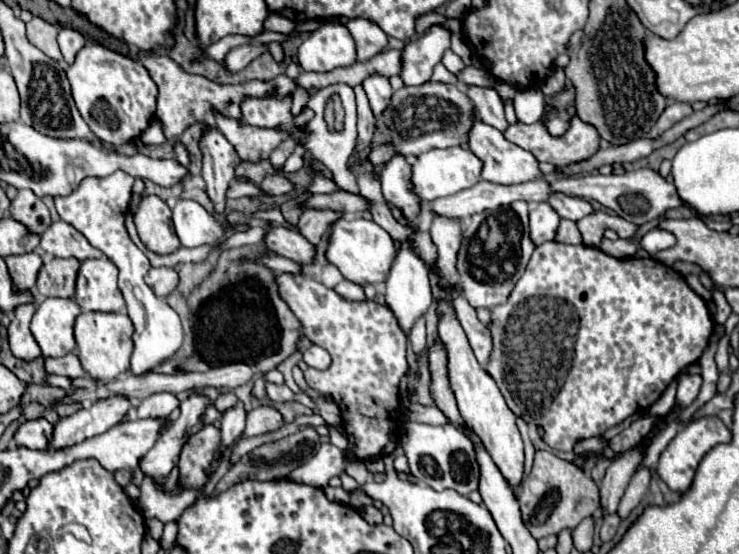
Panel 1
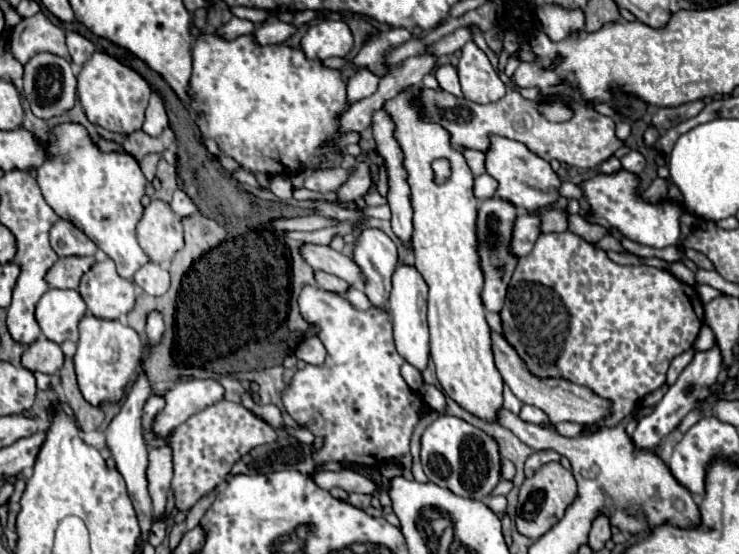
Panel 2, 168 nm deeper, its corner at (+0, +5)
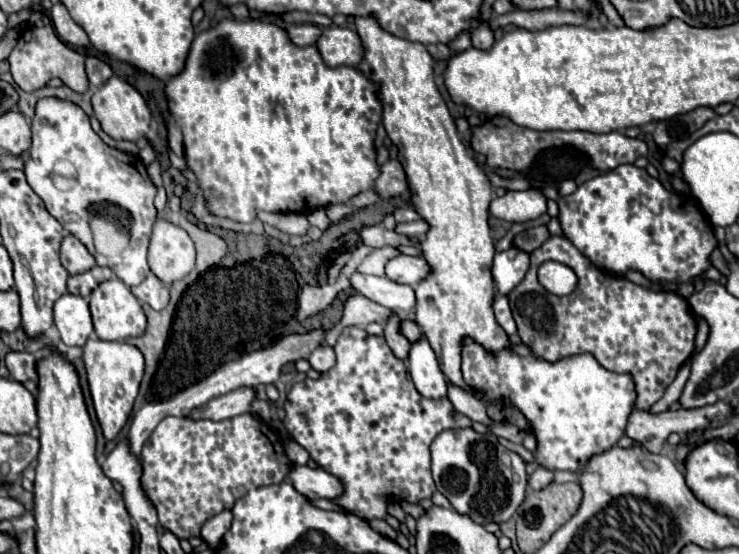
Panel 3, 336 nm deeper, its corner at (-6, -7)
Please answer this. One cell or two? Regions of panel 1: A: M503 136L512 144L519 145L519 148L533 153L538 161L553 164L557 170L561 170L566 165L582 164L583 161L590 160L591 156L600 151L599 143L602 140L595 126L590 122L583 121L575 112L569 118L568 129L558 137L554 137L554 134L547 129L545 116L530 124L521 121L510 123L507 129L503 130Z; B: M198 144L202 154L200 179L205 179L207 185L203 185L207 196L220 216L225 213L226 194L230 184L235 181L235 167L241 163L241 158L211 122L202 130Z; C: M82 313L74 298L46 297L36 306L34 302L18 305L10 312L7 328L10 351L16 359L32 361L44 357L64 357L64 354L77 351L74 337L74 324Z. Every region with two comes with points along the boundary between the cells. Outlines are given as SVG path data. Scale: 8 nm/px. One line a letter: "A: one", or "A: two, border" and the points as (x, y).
A: one
B: one
C: two, border (36, 306), (30, 320), (29, 329), (41, 351), (42, 357)

